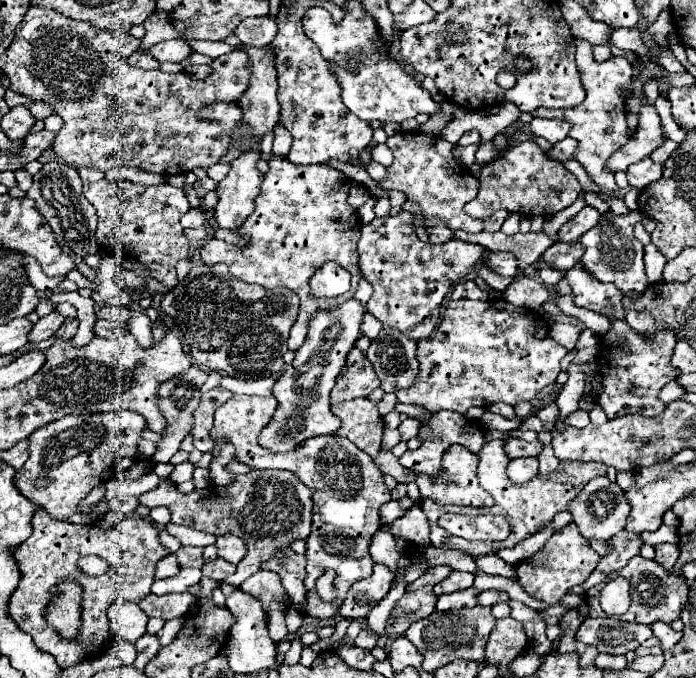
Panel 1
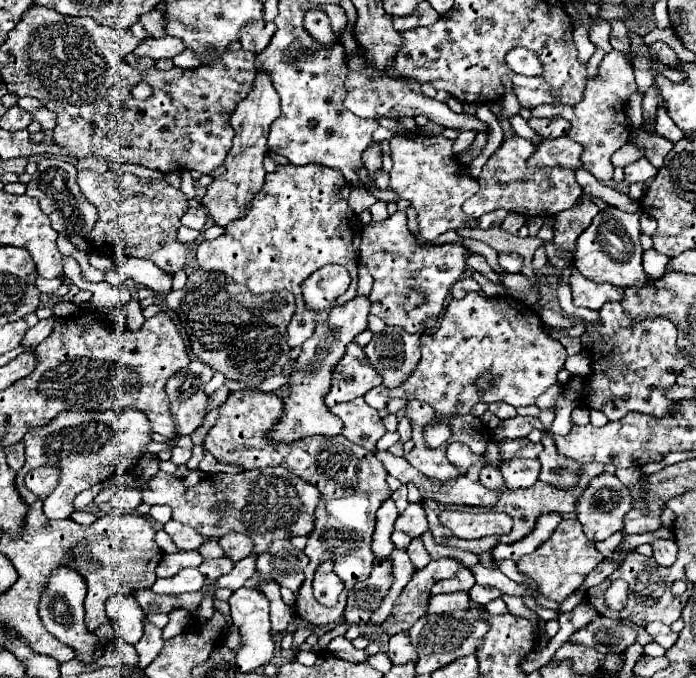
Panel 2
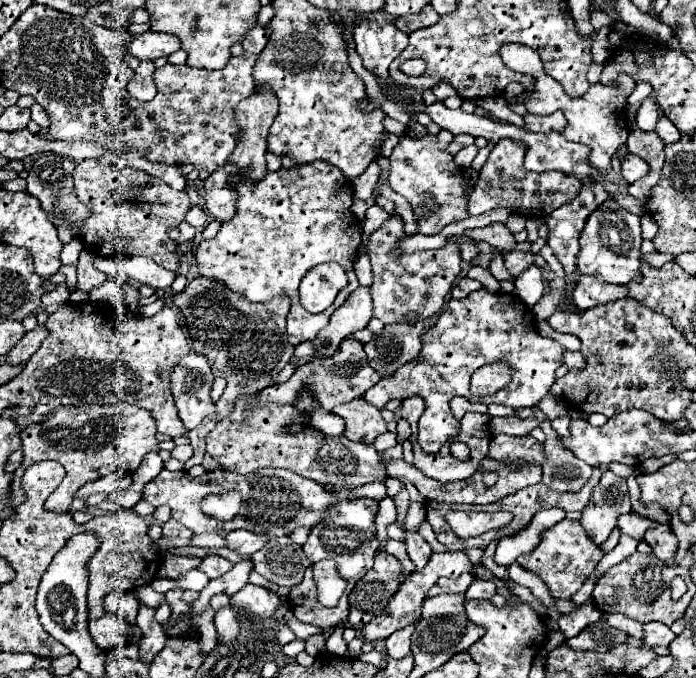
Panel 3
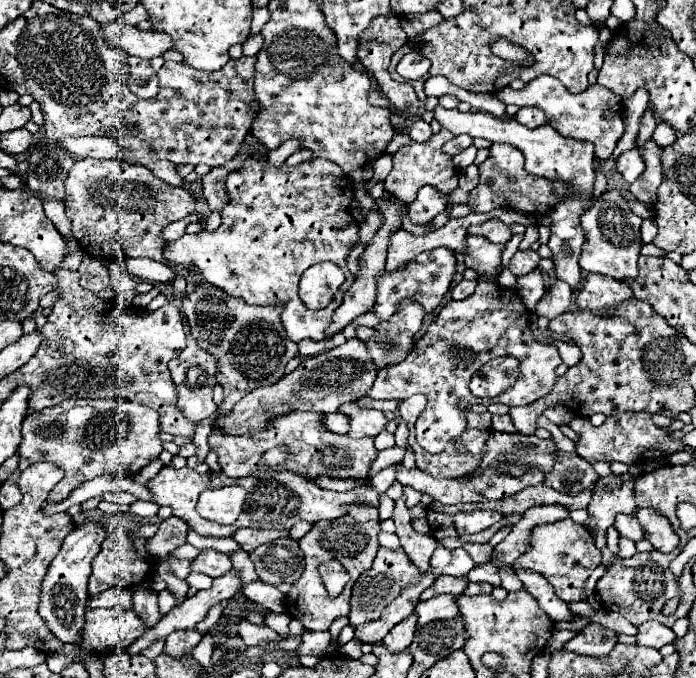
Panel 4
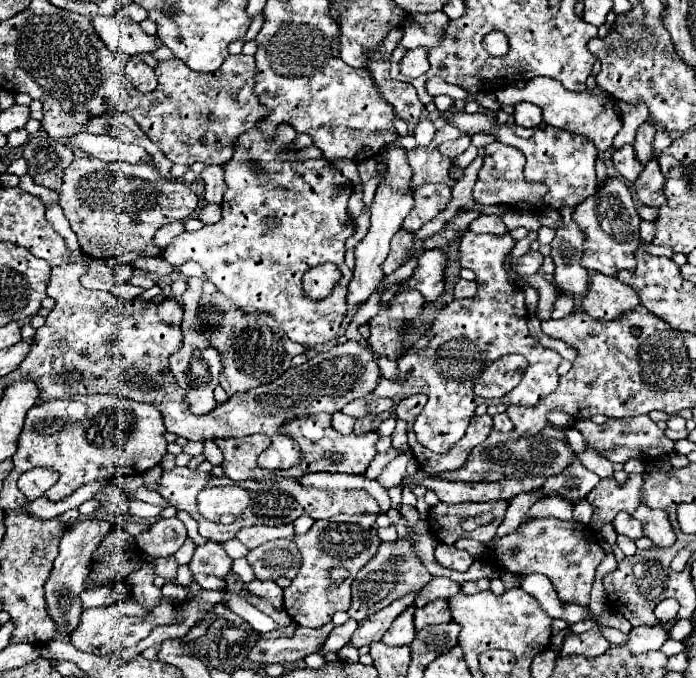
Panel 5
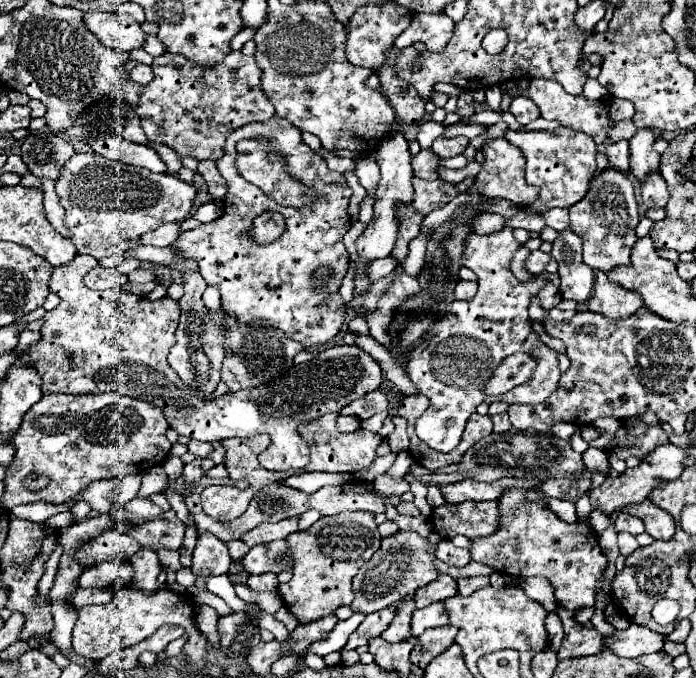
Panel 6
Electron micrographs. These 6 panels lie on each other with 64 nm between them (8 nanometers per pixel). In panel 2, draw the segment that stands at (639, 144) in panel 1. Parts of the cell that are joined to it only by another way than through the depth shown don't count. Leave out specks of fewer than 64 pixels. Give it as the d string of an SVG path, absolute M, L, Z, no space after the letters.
M626 144L624 148L620 148L620 152L616 152L616 156L612 156L612 164L614 166L628 166L632 160L638 160L642 156L642 150L636 150L636 146Z

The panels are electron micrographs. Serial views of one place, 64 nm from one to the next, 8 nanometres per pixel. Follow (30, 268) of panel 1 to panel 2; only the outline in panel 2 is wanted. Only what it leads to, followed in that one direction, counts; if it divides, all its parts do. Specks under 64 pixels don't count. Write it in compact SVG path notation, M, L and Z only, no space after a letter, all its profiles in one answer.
M36 278L36 286L38 286L38 290L40 292L44 292L44 294L54 294L58 288L60 288L60 278L52 278L52 280L46 280L46 278Z

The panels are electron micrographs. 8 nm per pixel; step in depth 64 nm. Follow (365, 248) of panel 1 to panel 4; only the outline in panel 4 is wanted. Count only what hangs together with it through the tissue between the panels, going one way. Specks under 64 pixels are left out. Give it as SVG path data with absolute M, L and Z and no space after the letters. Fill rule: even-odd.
M448 248L422 252L404 268L390 274L384 272L378 278L378 294L376 294L376 304L374 304L376 316L380 320L388 320L398 310L398 304L402 298L416 298L416 302L420 302L426 312L432 312L442 302L444 294L448 292L454 272L456 272L456 258L454 258L454 252ZM524 250L524 252L516 252L514 258L510 260L510 272L516 276L524 276L530 274L534 268L538 268L540 256L534 250Z

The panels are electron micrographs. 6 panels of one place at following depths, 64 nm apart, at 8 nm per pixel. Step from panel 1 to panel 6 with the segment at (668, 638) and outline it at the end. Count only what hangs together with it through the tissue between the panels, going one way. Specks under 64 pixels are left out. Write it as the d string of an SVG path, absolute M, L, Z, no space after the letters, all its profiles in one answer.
M630 624L626 630L616 630L612 636L604 636L602 646L616 656L636 658L640 654L658 652L664 646L664 636L652 632L650 628Z

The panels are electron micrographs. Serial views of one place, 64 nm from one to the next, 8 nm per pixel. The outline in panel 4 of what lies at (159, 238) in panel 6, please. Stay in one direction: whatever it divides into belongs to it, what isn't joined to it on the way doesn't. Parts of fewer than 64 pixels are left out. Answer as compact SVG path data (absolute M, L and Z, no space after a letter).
M186 218L180 220L180 222L172 222L172 224L168 224L168 226L162 230L162 238L168 242L168 240L176 240L176 238L184 236L184 232L186 232L186 224L188 224Z

